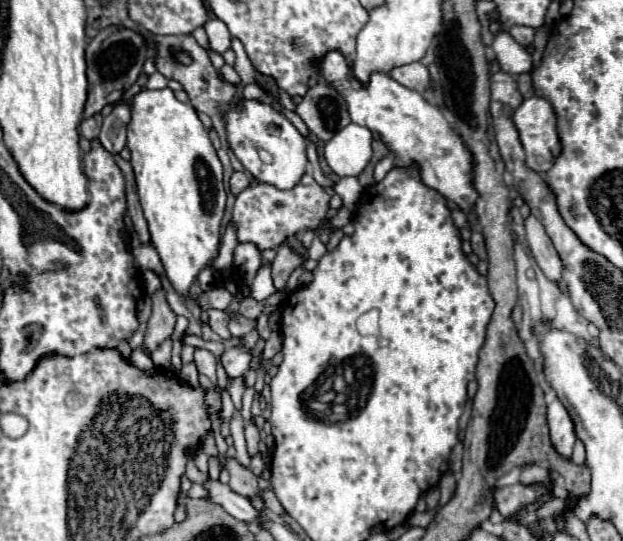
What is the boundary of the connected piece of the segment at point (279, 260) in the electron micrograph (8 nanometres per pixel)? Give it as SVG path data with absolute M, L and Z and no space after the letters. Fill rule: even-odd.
M300 235L286 239L278 247L278 255L272 261L272 279L274 279L274 287L278 293L284 293L284 287L286 287L290 273L296 267L300 267L306 259L308 259L308 249L302 245Z

